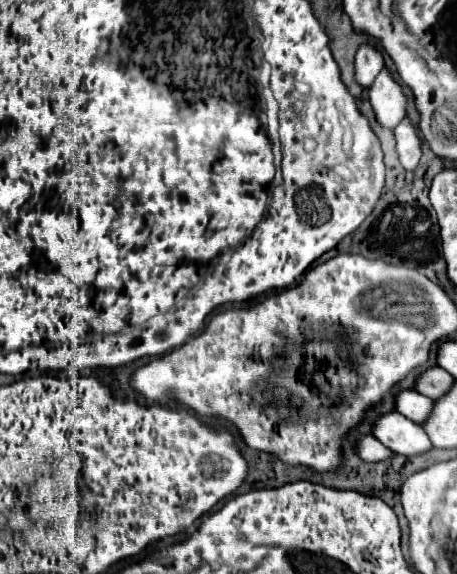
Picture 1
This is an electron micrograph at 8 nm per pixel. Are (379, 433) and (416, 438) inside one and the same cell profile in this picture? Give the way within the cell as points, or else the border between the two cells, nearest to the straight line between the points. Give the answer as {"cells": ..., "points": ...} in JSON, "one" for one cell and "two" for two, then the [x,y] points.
{"cells":"one","points":[[398,426]]}

